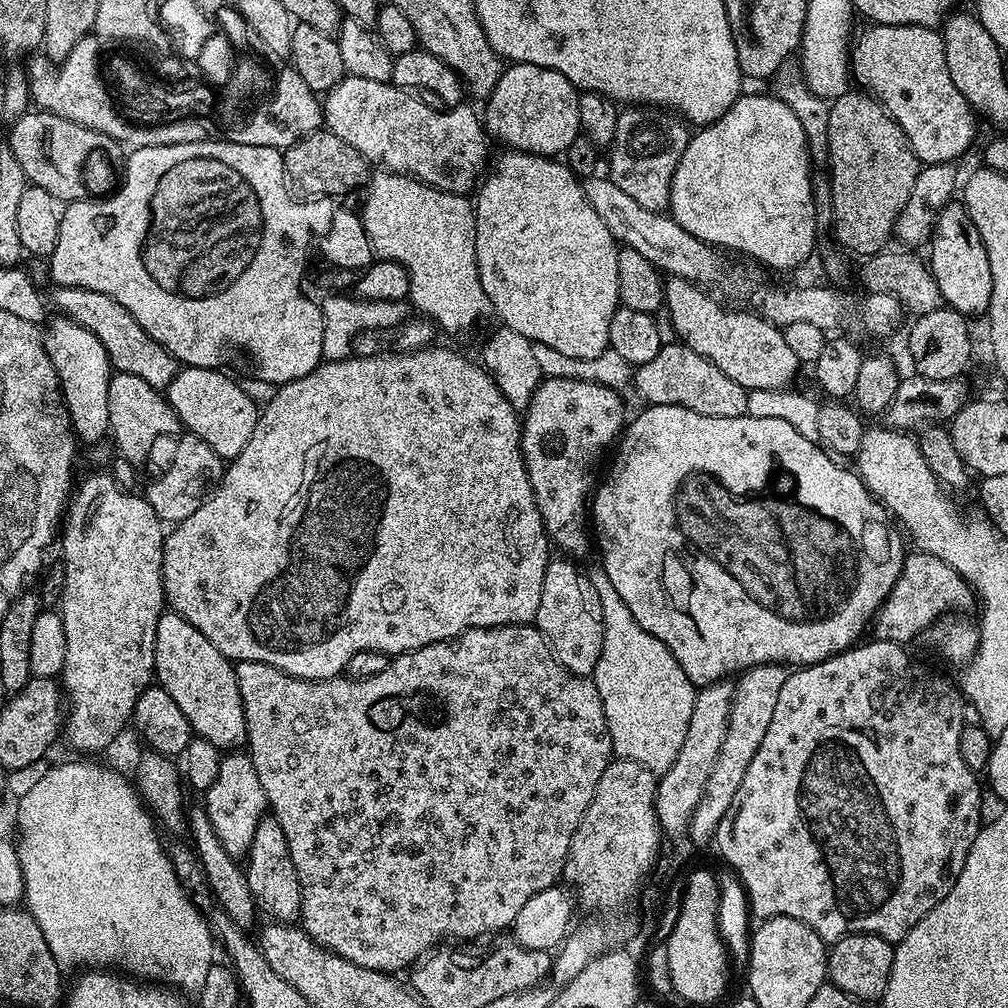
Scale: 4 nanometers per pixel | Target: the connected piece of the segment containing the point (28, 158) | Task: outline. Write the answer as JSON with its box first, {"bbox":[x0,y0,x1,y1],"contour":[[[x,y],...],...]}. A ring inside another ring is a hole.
{"bbox":[6,110,126,202],"contour":[[[29,110],[23,116],[15,117],[11,124],[12,129],[8,132],[6,144],[11,149],[12,156],[18,158],[18,166],[22,166],[29,185],[54,194],[60,202],[104,198],[117,187],[126,152],[121,143],[114,138],[90,130],[86,126],[78,126],[78,122],[70,122],[58,114],[43,110]]]}

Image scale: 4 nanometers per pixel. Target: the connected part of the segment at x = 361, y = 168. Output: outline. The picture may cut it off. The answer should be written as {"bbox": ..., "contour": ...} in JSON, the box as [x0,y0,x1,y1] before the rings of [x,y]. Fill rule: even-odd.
{"bbox":[283,130,370,198],"contour":[[[327,130],[311,132],[306,138],[302,138],[298,142],[294,142],[294,146],[283,149],[284,158],[284,175],[291,187],[297,193],[305,192],[308,198],[332,198],[328,196],[344,196],[347,192],[352,192],[356,187],[363,185],[369,179],[370,168],[369,161],[364,159],[364,153],[354,150],[354,146],[350,146],[350,142],[342,142],[342,138],[338,138]]]}

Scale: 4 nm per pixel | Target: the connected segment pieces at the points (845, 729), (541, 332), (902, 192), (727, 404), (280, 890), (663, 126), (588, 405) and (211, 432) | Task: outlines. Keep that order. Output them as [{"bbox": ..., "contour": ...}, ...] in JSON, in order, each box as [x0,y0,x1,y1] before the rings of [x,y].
[{"bbox":[714,638,982,942],"contour":[[[875,638],[869,639],[869,641],[869,644],[860,642],[851,648],[847,648],[844,652],[835,653],[828,660],[823,660],[817,664],[800,666],[789,671],[786,686],[782,686],[782,690],[778,694],[778,703],[774,709],[770,727],[767,728],[765,736],[762,737],[762,746],[758,746],[758,754],[754,754],[754,762],[750,762],[749,768],[746,769],[746,778],[742,778],[742,786],[738,786],[738,794],[734,794],[734,802],[730,802],[730,810],[726,810],[726,818],[722,818],[714,837],[714,844],[720,847],[720,852],[724,855],[726,862],[724,864],[739,876],[744,886],[748,906],[753,917],[760,920],[769,920],[775,916],[794,918],[798,922],[810,926],[810,930],[817,932],[826,942],[841,940],[844,936],[851,936],[853,932],[869,932],[870,935],[880,936],[883,940],[889,942],[898,942],[902,938],[906,938],[906,934],[910,934],[910,930],[914,926],[918,926],[918,922],[922,922],[922,918],[926,918],[926,914],[930,914],[930,910],[934,910],[934,906],[938,906],[938,902],[942,902],[942,898],[946,898],[946,894],[950,894],[958,874],[962,874],[962,866],[966,866],[966,854],[970,854],[970,846],[982,827],[982,819],[980,820],[980,784],[976,781],[979,779],[977,773],[973,772],[970,766],[966,766],[966,762],[962,762],[962,754],[960,753],[960,735],[966,726],[964,721],[966,701],[961,689],[957,685],[955,688],[946,677],[931,672],[926,665],[912,660],[911,654],[907,652],[909,649],[905,645],[896,644],[893,640],[878,640]]]},{"bbox":[474,150,621,362],"contour":[[[504,150],[495,160],[474,192],[477,272],[491,311],[504,319],[503,327],[524,335],[541,349],[549,348],[568,360],[594,362],[609,348],[610,318],[621,307],[618,242],[594,206],[586,202],[583,183],[564,162],[515,150]]]},{"bbox":[829,90,922,258],"contour":[[[849,90],[840,97],[831,101],[829,112],[829,154],[831,156],[830,179],[832,181],[832,218],[834,221],[834,239],[845,252],[855,254],[857,252],[860,258],[867,258],[876,255],[885,247],[884,244],[893,235],[896,219],[898,214],[902,214],[902,210],[906,206],[906,202],[910,202],[910,190],[914,190],[914,182],[918,178],[922,167],[916,155],[912,152],[912,147],[908,144],[906,134],[902,130],[902,126],[898,126],[898,122],[880,105],[879,100],[875,96],[864,90]]]},{"bbox":[634,342,750,418],"contour":[[[679,342],[665,343],[650,358],[650,362],[639,365],[634,372],[634,388],[645,396],[648,404],[665,404],[666,406],[682,406],[686,410],[694,410],[698,414],[706,414],[714,418],[738,418],[745,415],[750,408],[748,389],[738,386],[734,378],[722,374],[714,362],[702,358],[702,354],[694,354],[690,346]]]},{"bbox":[246,814,302,925],"contour":[[[270,814],[264,815],[258,822],[258,830],[254,830],[254,842],[250,842],[246,857],[246,871],[250,894],[254,894],[257,909],[263,915],[265,912],[269,921],[295,925],[302,910],[302,890],[298,874],[294,870],[294,862],[290,858],[286,834],[282,834],[282,826],[278,826],[278,822]]]},{"bbox":[609,106,690,211],"contour":[[[634,106],[621,111],[609,149],[609,179],[646,209],[665,211],[674,170],[690,139],[687,130],[687,125],[679,117],[656,108]]]},{"bbox":[520,376,626,558],"contour":[[[552,376],[541,379],[528,405],[522,412],[520,429],[520,453],[524,455],[526,474],[534,490],[538,510],[542,514],[544,530],[553,545],[561,548],[561,553],[577,558],[590,548],[590,497],[594,492],[592,471],[600,460],[600,455],[617,443],[626,427],[624,404],[621,393],[609,388],[607,383],[592,380],[571,380],[568,376]]]},{"bbox":[166,367,258,462],"contour":[[[181,367],[175,378],[168,383],[166,389],[168,405],[174,410],[174,414],[180,419],[181,425],[189,433],[196,435],[207,446],[220,456],[221,461],[231,462],[238,454],[242,454],[242,446],[250,442],[250,434],[254,434],[254,426],[258,415],[258,404],[248,397],[248,392],[240,384],[235,384],[230,377],[220,368],[190,368]]]}]

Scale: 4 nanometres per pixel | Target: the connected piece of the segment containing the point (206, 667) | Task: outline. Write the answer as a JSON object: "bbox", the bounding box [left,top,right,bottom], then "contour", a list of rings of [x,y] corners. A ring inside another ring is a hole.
{"bbox":[155,610,247,750],"contour":[[[168,610],[160,617],[156,635],[155,679],[178,702],[193,733],[221,750],[236,750],[247,741],[246,716],[233,661],[223,656],[186,618]]]}

